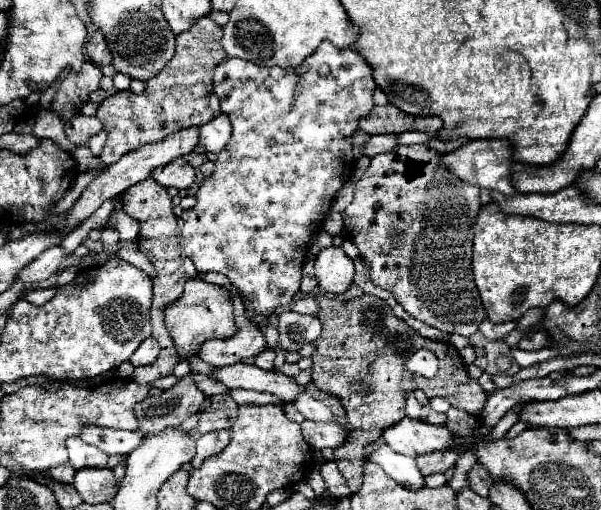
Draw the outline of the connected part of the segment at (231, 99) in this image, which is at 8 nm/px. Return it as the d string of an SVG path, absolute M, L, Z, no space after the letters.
M324 41L316 53L312 53L302 65L298 65L294 69L260 67L256 63L242 61L242 59L226 59L216 67L214 91L220 97L222 113L226 113L230 123L232 123L232 137L230 137L228 145L218 153L218 159L214 163L216 165L214 175L200 183L200 189L196 193L196 207L182 213L182 221L184 221L184 225L182 225L182 249L184 249L186 257L190 257L192 263L196 265L198 273L214 271L214 273L226 275L232 281L232 285L236 285L238 293L242 295L244 315L248 321L254 321L256 315L270 317L278 307L290 305L294 301L294 295L298 293L300 281L302 281L302 263L304 263L304 257L308 253L308 243L314 237L314 233L318 233L322 229L322 223L324 223L324 219L332 207L332 201L334 201L338 189L346 183L346 179L348 179L346 175L351 173L352 165L354 165L352 133L358 129L358 121L372 111L374 89L376 89L376 81L372 77L370 65L366 65L366 59L362 55L358 55L356 49L350 49L350 47L340 49L340 47L334 47L330 41Z

